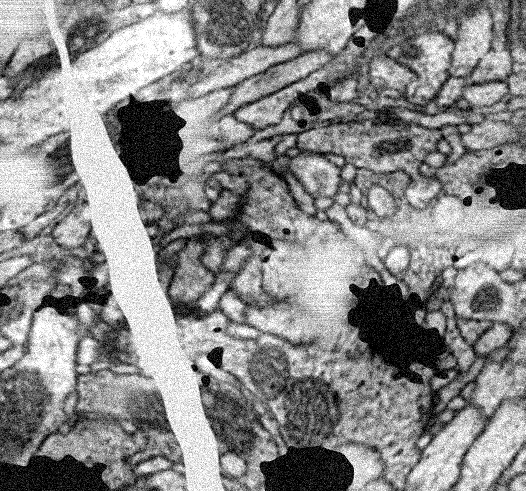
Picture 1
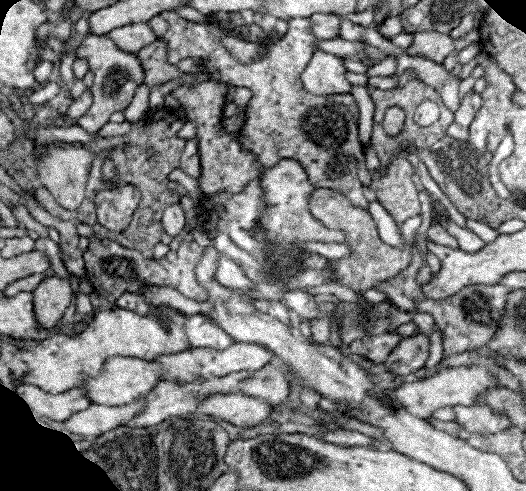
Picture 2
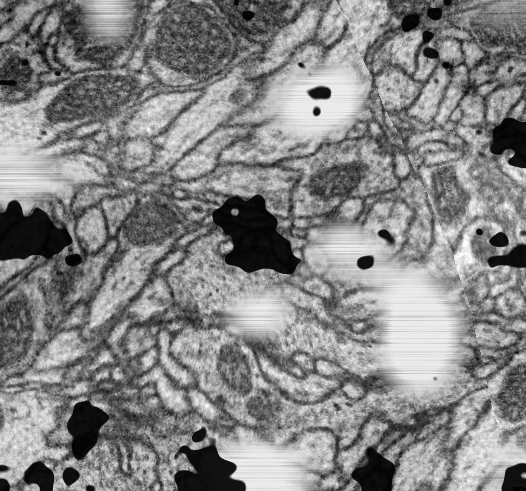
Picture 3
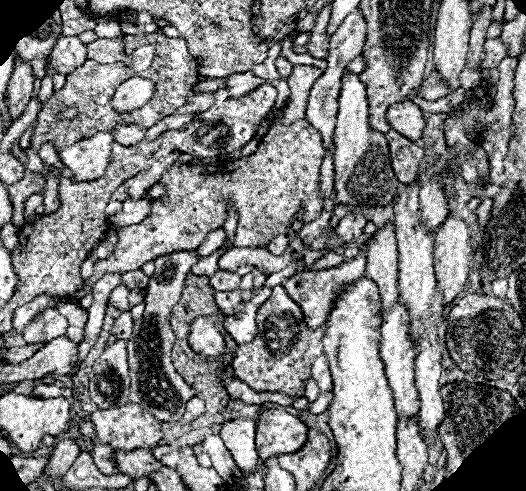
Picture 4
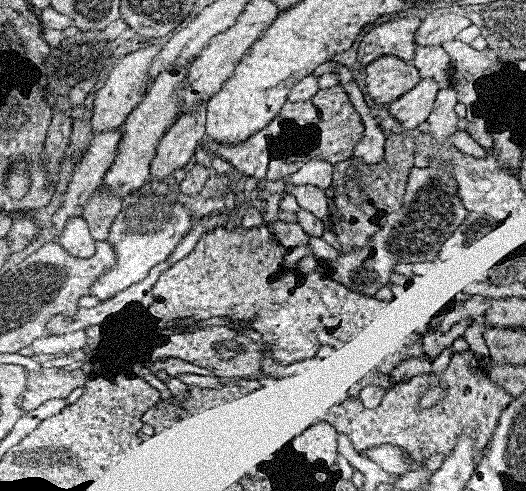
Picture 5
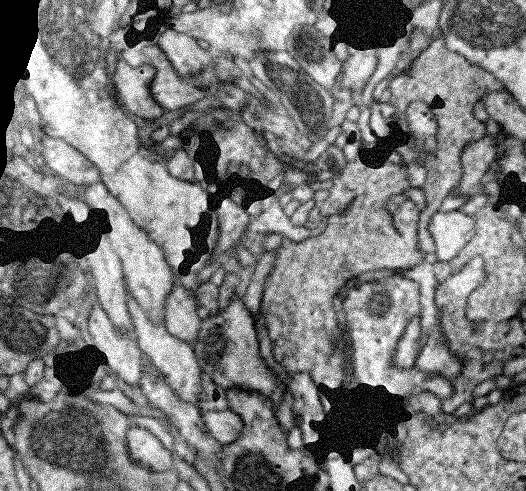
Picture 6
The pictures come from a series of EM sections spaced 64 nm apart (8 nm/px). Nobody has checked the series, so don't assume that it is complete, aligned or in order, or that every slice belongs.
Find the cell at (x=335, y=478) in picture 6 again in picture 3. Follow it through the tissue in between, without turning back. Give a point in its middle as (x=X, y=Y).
(x=44, y=377)

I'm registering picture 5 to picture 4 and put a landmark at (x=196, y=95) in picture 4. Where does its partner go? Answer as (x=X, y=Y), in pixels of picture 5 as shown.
(x=179, y=381)

